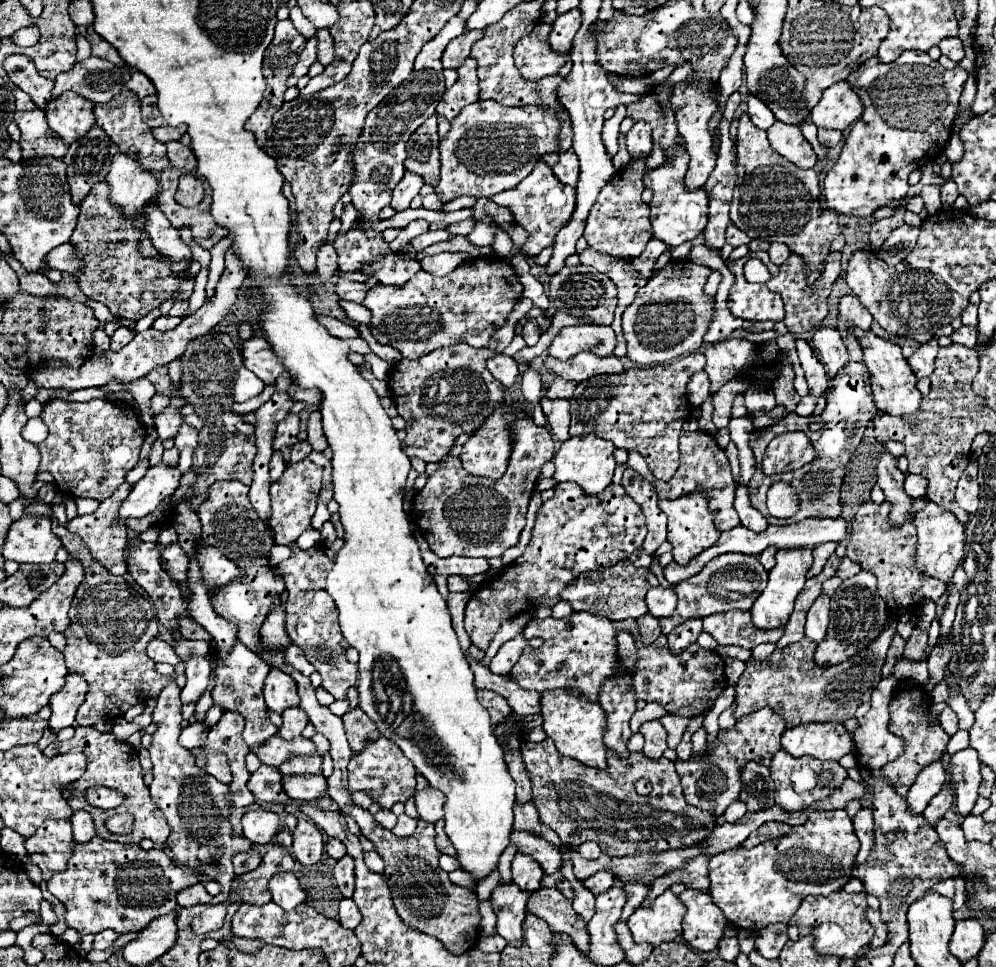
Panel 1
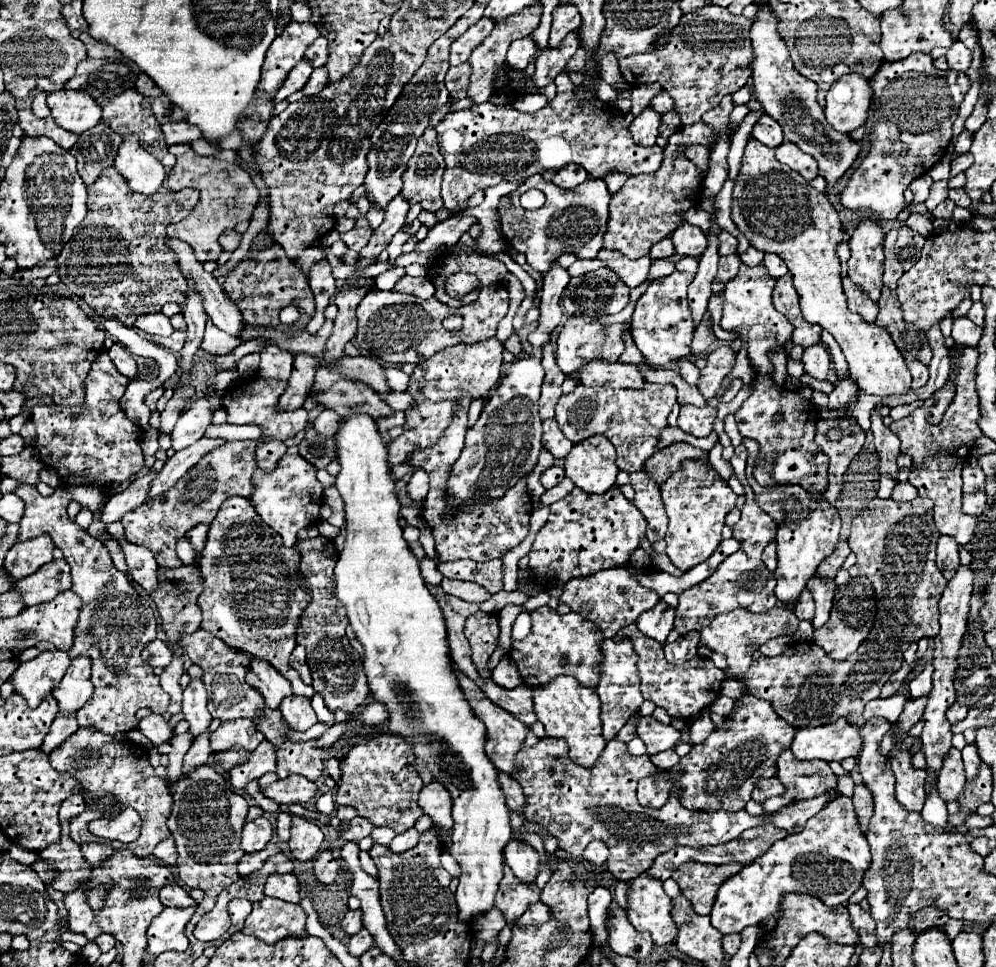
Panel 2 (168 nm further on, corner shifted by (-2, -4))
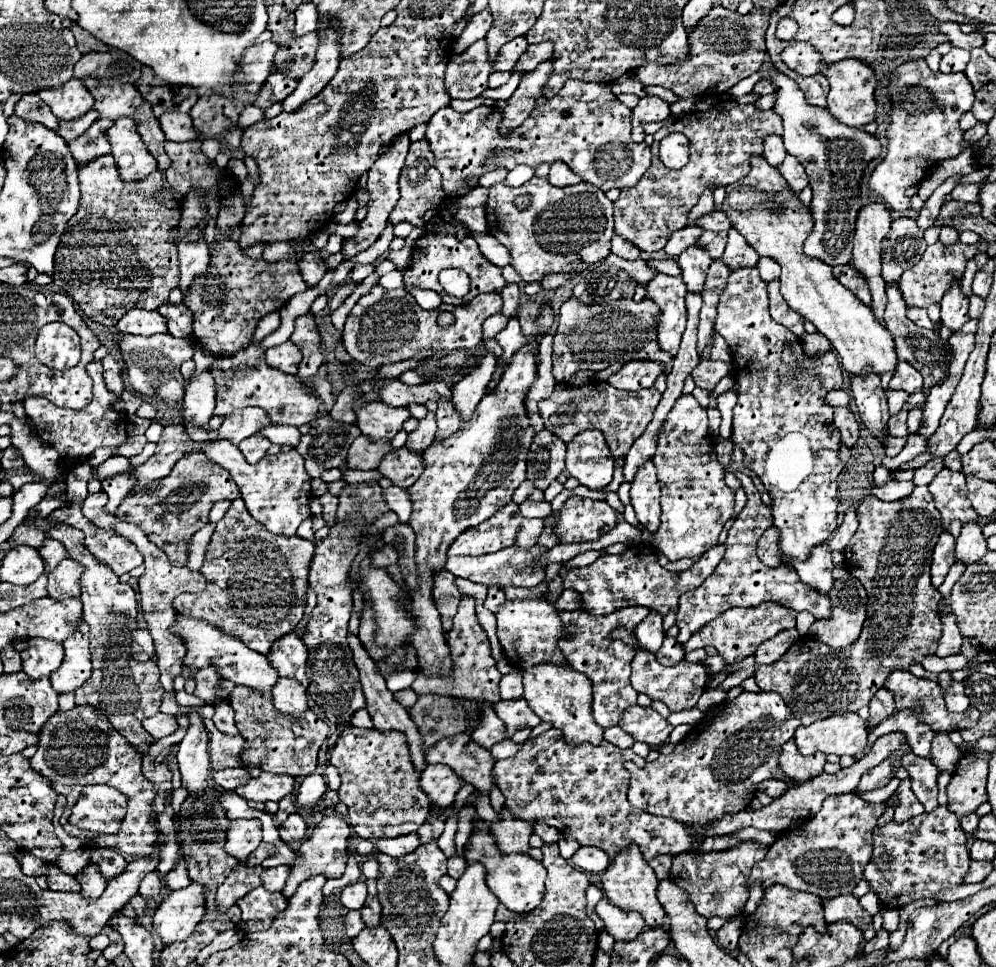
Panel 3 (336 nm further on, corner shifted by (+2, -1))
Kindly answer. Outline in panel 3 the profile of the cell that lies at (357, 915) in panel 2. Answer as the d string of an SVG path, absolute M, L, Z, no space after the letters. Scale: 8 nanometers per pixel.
M350 910L350 912L346 914L344 926L346 926L346 934L348 934L350 938L354 938L354 936L364 928L364 926L362 926L362 918L360 918L360 910Z

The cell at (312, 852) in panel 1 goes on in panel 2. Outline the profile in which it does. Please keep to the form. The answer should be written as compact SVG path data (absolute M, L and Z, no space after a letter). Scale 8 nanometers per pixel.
M294 817L292 827L290 827L290 857L296 861L312 861L320 847L322 847L324 835L318 825L304 817Z

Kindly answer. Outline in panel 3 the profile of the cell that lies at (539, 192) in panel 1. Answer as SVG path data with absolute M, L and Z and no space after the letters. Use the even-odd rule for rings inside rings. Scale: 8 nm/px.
M532 178L520 188L508 188L504 182L490 186L490 196L486 202L486 220L488 234L502 242L510 250L510 264L518 270L524 282L540 280L548 272L582 272L590 264L606 258L610 254L610 240L614 236L612 226L612 202L602 190L596 190L588 182L580 182L566 188L554 188L546 178ZM522 194L530 196L530 206L520 210L514 206L514 200Z

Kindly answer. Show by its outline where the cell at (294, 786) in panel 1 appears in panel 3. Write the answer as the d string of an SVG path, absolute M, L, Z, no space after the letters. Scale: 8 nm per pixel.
M262 772L262 776L252 778L252 782L248 782L246 786L238 786L238 790L234 790L234 792L238 796L242 796L244 800L280 802L284 796L292 794L294 788L296 788L296 778L294 776Z

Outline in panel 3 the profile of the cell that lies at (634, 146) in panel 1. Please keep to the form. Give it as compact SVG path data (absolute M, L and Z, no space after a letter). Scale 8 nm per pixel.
M644 96L640 104L632 110L632 140L634 142L644 142L644 126L648 122L658 122L666 120L670 116L670 106L662 98L656 96Z

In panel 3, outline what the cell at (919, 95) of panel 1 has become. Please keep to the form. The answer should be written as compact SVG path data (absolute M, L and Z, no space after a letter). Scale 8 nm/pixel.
M924 58L916 60L906 60L902 62L888 78L888 94L890 94L890 124L886 130L886 156L880 158L880 164L874 168L868 180L868 190L876 192L880 198L884 198L888 210L892 212L904 212L908 210L908 196L904 194L908 186L916 184L924 172L946 158L954 158L962 152L960 142L962 142L962 130L958 126L958 120L964 112L968 112L974 104L974 90L964 76L964 72L956 74L942 74L942 72L932 72L926 64Z

